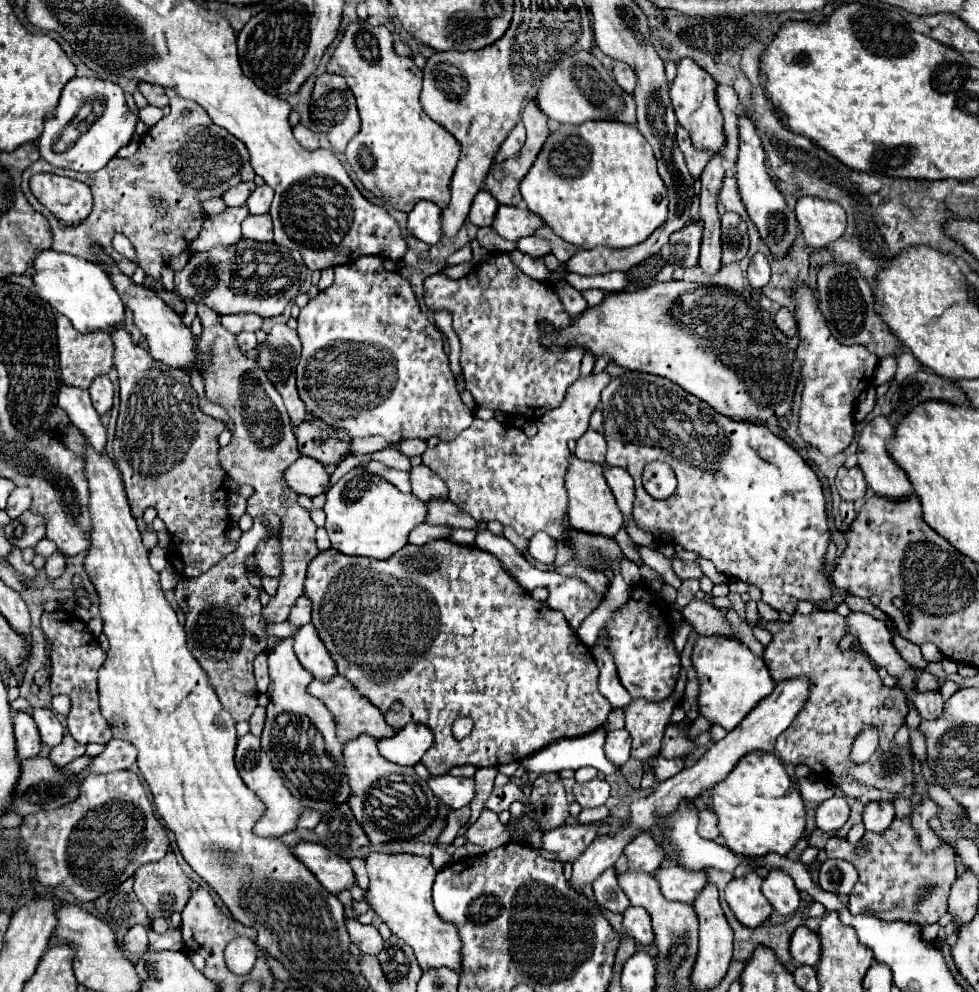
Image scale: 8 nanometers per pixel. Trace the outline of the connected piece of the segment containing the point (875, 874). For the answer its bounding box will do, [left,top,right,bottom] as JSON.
[824,818,956,926]

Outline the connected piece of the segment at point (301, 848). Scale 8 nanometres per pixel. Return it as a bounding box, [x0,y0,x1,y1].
[294,842,356,894]

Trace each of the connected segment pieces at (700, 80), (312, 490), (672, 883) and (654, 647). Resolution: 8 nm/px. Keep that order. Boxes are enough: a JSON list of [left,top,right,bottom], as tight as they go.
[[670,60,726,156],[284,456,330,498],[654,864,708,904],[604,584,680,702]]

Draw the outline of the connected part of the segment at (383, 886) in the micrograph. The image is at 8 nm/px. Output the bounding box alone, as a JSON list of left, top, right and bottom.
[366,852,462,972]

